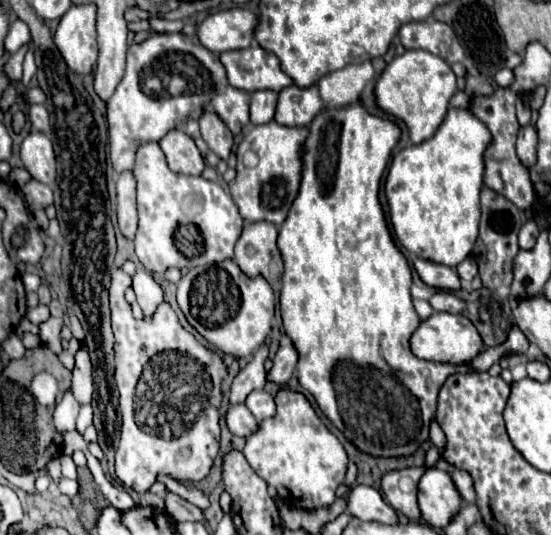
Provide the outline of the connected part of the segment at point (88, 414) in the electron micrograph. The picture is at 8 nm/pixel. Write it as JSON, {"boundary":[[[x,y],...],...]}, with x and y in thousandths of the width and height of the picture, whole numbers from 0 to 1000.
{"boundary":[[[147,759],[147,770],[143,770],[143,778],[140,778],[140,796],[136,796],[136,804],[151,815],[154,800],[165,793],[165,785],[169,785],[169,766],[165,766],[165,759]]]}

